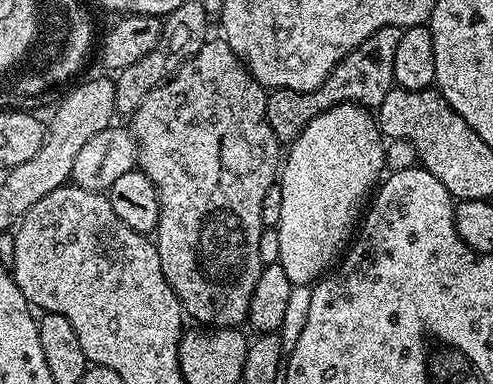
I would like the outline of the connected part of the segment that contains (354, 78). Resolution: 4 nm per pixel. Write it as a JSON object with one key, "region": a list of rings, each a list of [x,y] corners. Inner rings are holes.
{"region":[[[401,27],[376,29],[372,37],[368,37],[360,45],[356,45],[356,49],[349,51],[316,89],[297,91],[273,88],[266,97],[266,120],[268,125],[272,125],[272,133],[277,137],[279,144],[293,143],[295,137],[304,129],[304,125],[308,125],[312,117],[324,113],[329,107],[341,103],[357,103],[358,106],[367,109],[379,107],[384,97],[388,97],[390,90],[396,86],[392,65],[402,32]]]}

